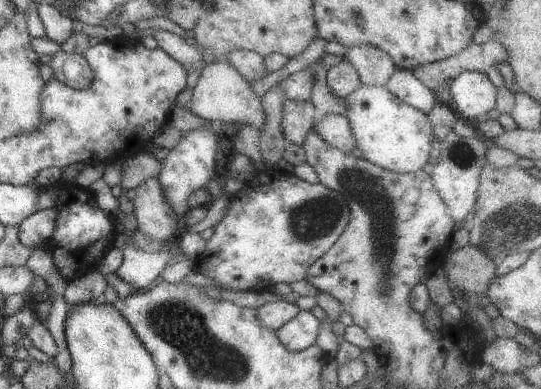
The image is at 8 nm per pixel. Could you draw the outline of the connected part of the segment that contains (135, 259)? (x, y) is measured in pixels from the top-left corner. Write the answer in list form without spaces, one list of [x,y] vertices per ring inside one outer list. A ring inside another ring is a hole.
[[[131,245],[120,247],[120,250],[122,262],[114,274],[121,281],[133,285],[137,291],[146,289],[151,281],[158,279],[159,272],[167,265],[171,256],[176,253],[175,250],[145,253],[136,250]]]

